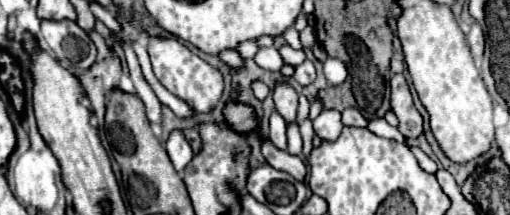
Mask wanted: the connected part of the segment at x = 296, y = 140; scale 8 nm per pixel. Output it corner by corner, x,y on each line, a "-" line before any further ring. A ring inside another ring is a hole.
296,121
288,125
288,153
290,155
302,153
302,135
300,135
300,127

